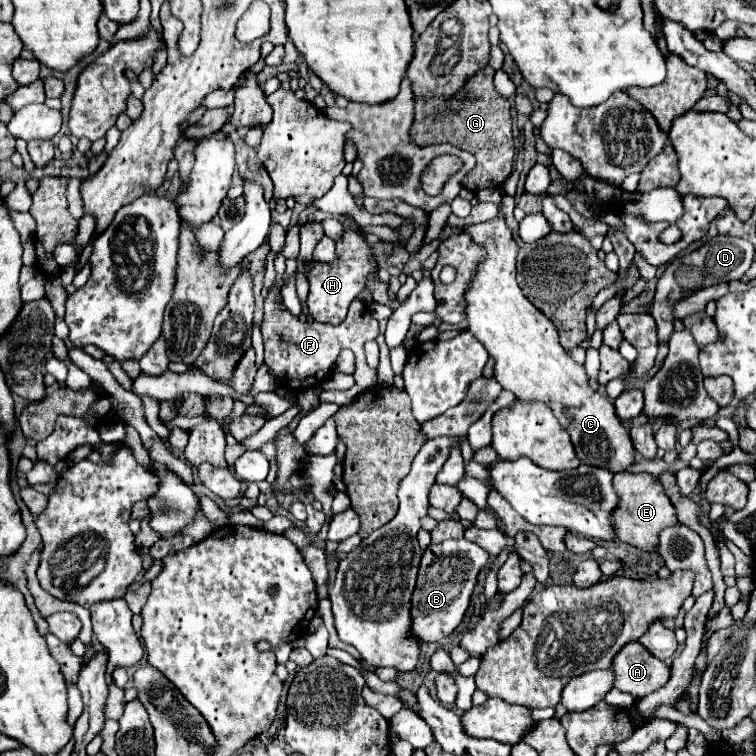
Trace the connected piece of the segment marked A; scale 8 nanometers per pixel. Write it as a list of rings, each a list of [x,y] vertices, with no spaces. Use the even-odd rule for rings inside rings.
[[[638,641],[628,643],[612,661],[612,671],[616,675],[614,687],[642,699],[656,689],[664,687],[670,679],[670,667],[652,657]]]

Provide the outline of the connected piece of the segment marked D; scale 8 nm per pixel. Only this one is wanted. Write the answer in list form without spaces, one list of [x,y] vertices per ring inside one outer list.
[[[714,237],[708,243],[704,243],[700,249],[674,259],[668,269],[664,271],[664,275],[658,281],[656,287],[656,295],[654,295],[654,305],[652,305],[652,317],[658,325],[658,341],[666,343],[672,335],[672,325],[674,325],[674,301],[680,301],[684,297],[688,297],[690,293],[694,293],[696,289],[704,289],[704,287],[712,287],[718,285],[722,281],[736,281],[740,279],[752,265],[752,257],[754,257],[754,247],[750,241],[738,239],[738,237]]]

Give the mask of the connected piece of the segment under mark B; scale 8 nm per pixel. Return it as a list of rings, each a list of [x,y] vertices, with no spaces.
[[[464,539],[428,545],[422,555],[416,589],[412,593],[412,633],[420,637],[420,643],[436,643],[448,637],[462,623],[476,585],[476,577],[488,559],[490,555],[484,553],[484,549]]]

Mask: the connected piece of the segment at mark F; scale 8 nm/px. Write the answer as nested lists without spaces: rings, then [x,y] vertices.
[[[278,287],[272,289],[264,301],[264,323],[262,323],[262,337],[264,337],[264,363],[274,371],[280,385],[292,391],[308,391],[314,385],[322,383],[324,377],[332,371],[338,353],[346,347],[356,355],[356,371],[354,379],[360,389],[372,387],[376,383],[376,371],[368,367],[364,357],[364,343],[376,339],[380,335],[378,321],[372,317],[368,307],[360,301],[354,301],[348,317],[340,325],[324,325],[318,321],[302,323],[298,317],[288,313],[276,301]]]

